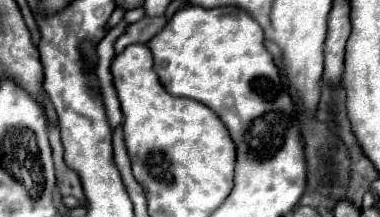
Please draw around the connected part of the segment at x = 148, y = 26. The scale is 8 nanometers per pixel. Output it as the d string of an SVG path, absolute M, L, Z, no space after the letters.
M144 17L142 21L138 23L132 23L126 27L126 31L116 39L114 43L114 49L116 53L124 51L128 45L132 43L146 43L150 41L158 31L162 29L162 17Z

